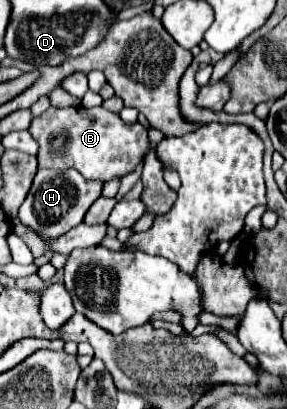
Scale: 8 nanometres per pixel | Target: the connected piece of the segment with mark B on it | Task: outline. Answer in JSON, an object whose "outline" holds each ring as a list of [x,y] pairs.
{"outline":[[[49,108],[33,118],[29,132],[39,144],[37,160],[41,168],[51,170],[79,170],[87,180],[109,182],[131,174],[145,158],[149,148],[147,128],[139,122],[125,124],[119,114],[99,108]]]}

